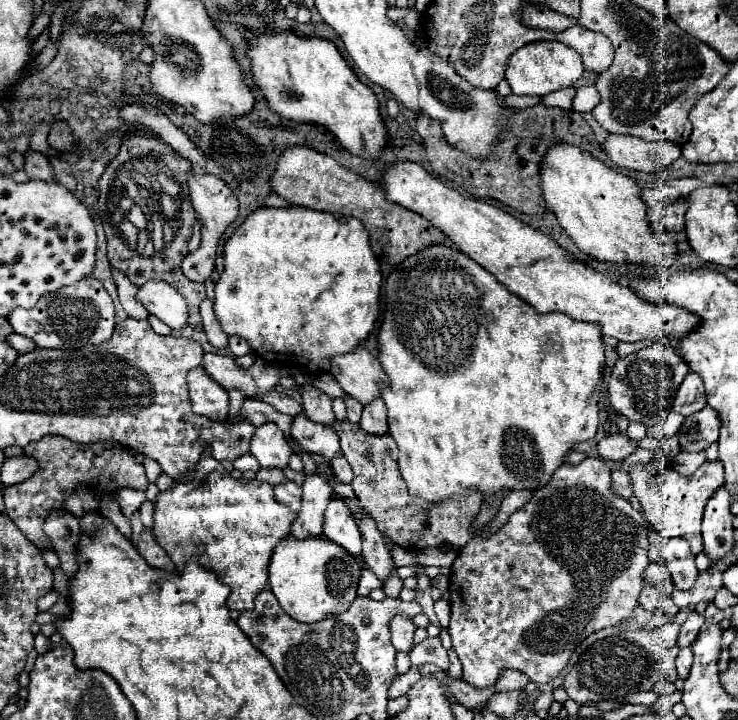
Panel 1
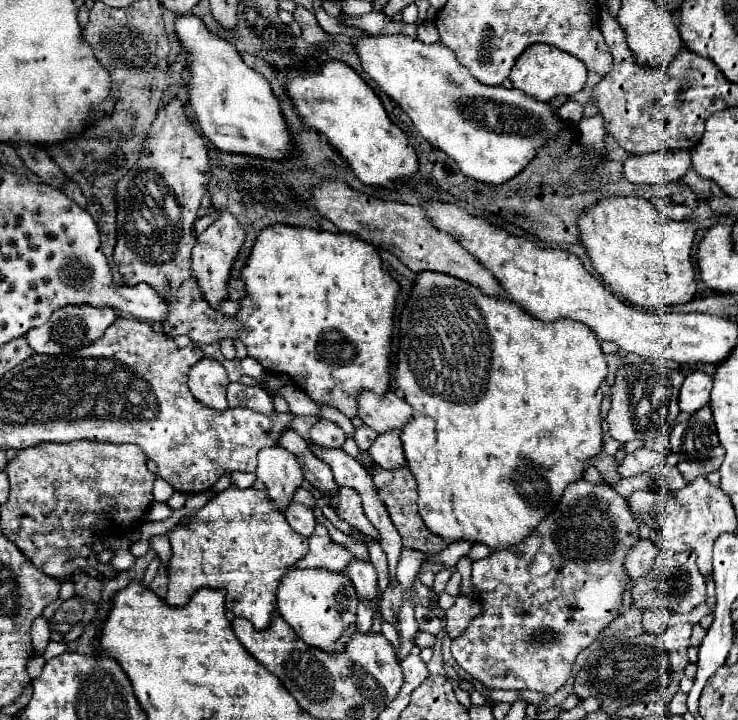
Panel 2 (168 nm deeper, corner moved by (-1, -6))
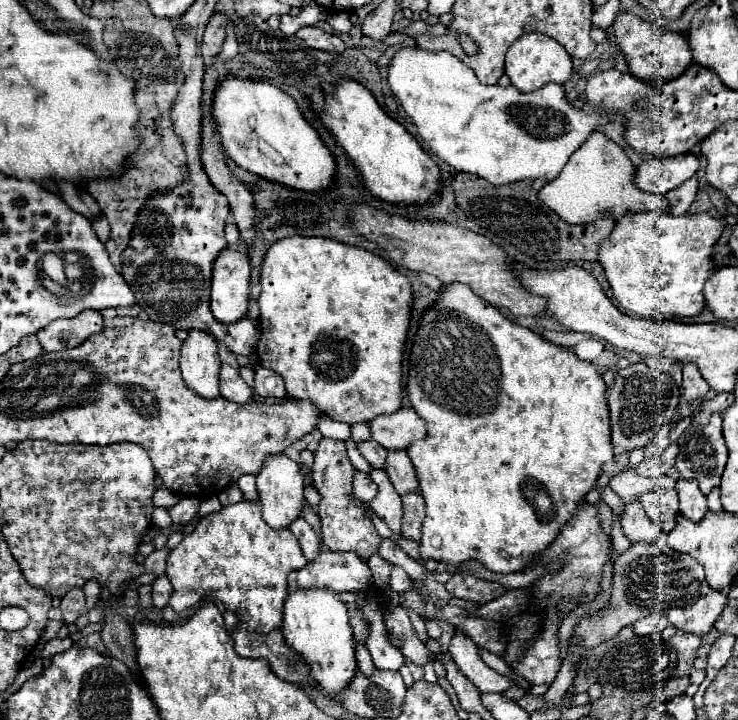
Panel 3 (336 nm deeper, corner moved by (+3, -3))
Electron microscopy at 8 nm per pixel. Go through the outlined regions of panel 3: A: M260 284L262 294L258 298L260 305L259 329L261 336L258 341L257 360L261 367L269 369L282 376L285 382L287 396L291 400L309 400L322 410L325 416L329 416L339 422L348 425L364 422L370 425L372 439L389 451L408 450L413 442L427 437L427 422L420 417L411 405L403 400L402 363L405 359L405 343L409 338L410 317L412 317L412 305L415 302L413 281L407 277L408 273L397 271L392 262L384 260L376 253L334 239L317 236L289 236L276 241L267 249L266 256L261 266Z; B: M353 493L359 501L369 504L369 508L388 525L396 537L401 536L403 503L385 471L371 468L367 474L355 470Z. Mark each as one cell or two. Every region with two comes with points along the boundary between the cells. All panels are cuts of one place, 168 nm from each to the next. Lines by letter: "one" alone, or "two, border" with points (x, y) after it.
A: two, border (404, 403), (391, 413), (376, 416), (369, 424)
B: two, border (369, 474), (369, 478), (377, 487), (375, 497), (369, 504)

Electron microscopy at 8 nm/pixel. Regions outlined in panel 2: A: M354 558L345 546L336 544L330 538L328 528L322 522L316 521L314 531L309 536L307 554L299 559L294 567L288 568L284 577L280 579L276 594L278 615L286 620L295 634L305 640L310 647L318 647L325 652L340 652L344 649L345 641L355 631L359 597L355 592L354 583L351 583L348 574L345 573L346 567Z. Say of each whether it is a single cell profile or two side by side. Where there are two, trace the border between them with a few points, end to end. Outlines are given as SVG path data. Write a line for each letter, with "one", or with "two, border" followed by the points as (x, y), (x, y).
A: two, border (294, 567), (325, 567), (328, 570), (344, 571)

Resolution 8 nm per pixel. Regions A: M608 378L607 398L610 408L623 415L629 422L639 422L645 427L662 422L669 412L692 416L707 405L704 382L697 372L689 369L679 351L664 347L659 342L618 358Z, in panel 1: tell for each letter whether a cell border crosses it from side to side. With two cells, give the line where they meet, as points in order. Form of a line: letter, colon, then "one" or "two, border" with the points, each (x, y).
A: two, border (690, 371), (675, 390), (670, 408), (672, 410)

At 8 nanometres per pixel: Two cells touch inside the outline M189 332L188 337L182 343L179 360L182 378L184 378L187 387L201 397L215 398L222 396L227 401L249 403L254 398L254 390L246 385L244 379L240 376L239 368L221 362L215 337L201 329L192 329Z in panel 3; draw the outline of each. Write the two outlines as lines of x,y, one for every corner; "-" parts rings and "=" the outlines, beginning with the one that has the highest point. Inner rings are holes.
192,329
183,341
179,365
187,387
205,398
220,396
218,343
210,333
=
221,362
218,374
220,396
227,401
249,403
254,398
254,390
246,385
239,368

